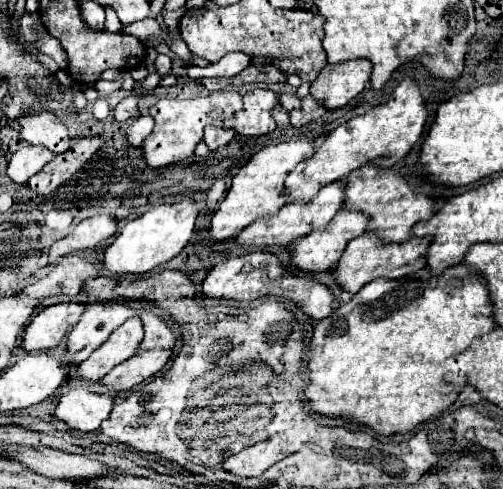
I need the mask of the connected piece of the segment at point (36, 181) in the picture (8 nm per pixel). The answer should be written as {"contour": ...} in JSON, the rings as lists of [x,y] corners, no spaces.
{"contour":[[[83,137],[65,151],[63,155],[55,155],[53,161],[45,165],[45,169],[29,179],[29,187],[39,195],[49,195],[67,179],[71,179],[91,157],[103,147],[103,137]]]}

